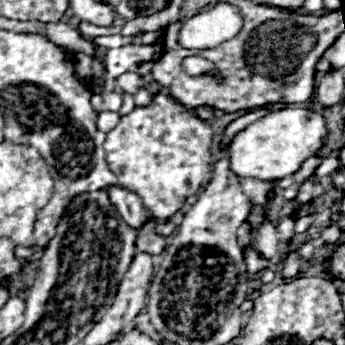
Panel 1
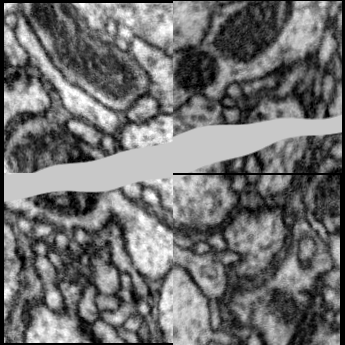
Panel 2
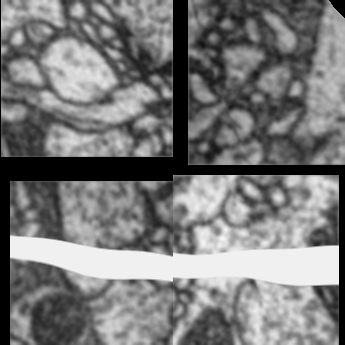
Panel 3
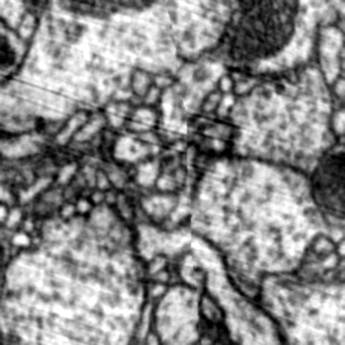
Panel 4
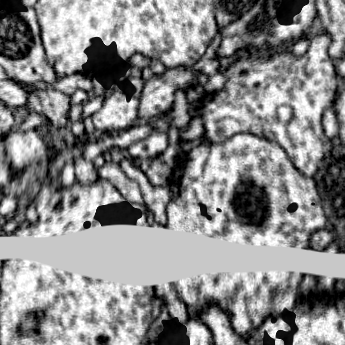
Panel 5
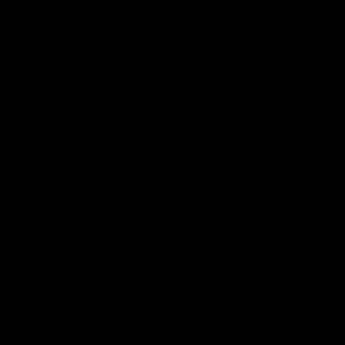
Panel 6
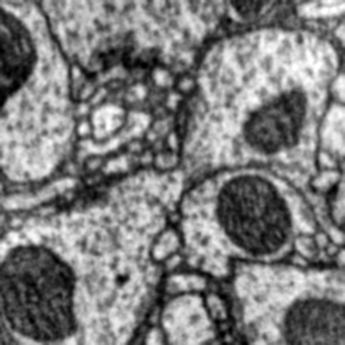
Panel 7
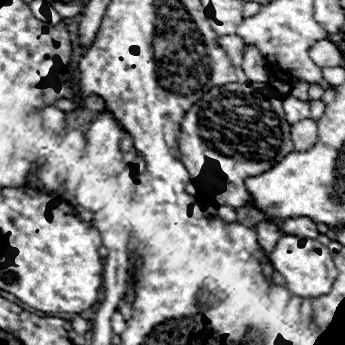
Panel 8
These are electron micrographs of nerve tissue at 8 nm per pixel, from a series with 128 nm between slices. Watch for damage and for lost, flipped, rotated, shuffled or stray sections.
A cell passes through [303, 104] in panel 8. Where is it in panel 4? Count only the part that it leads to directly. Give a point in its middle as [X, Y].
[323, 247]

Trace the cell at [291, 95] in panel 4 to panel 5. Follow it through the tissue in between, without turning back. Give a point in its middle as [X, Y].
[274, 97]

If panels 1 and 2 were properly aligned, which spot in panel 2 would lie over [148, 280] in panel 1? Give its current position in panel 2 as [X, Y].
[69, 117]

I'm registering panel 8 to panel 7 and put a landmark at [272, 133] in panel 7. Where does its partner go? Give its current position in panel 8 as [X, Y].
[187, 61]

